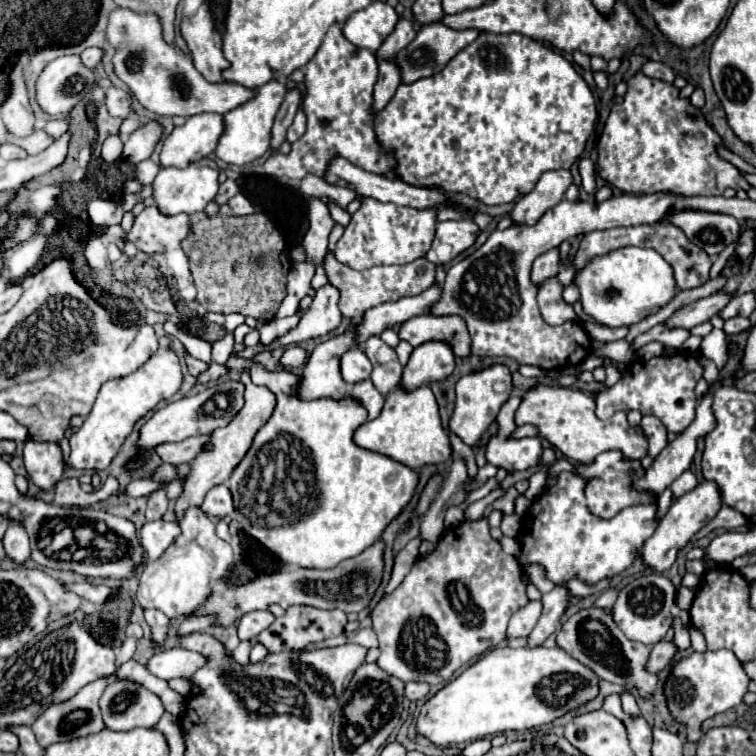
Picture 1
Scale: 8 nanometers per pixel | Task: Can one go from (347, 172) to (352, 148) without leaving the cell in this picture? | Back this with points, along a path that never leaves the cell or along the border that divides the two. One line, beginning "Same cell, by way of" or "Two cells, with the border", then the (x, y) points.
Two cells, with the border (323, 177), (330, 158), (332, 156), (343, 156), (352, 164), (387, 178)

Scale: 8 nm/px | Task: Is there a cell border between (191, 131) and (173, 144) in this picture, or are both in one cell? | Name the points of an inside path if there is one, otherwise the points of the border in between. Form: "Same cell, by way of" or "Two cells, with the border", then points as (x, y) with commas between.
Same cell, by way of (182, 140)

